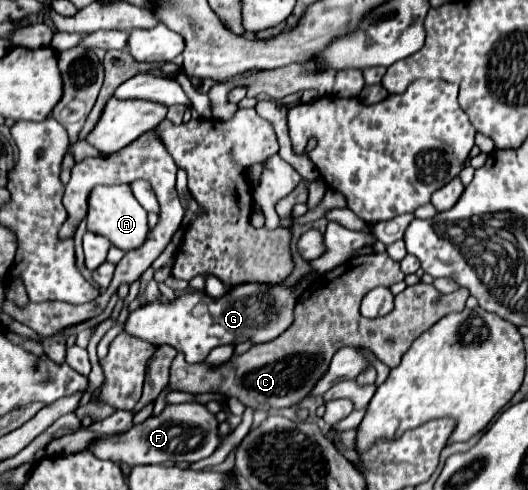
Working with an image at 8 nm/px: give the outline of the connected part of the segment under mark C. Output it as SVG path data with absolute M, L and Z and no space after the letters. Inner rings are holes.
M387 252L373 256L357 256L337 266L335 270L321 274L299 298L295 306L295 322L287 332L267 344L251 346L245 354L233 356L229 366L209 368L207 364L187 364L181 354L175 356L171 364L171 390L181 390L189 394L219 392L227 398L237 396L245 406L253 410L269 408L291 408L303 402L313 384L329 370L333 354L341 346L367 346L373 354L395 368L401 356L409 350L413 340L429 330L435 322L451 312L461 312L469 290L459 288L451 294L441 294L435 286L416 284L395 296L393 312L383 318L363 318L359 312L361 298L375 286L401 282L403 274L397 262L393 262Z

